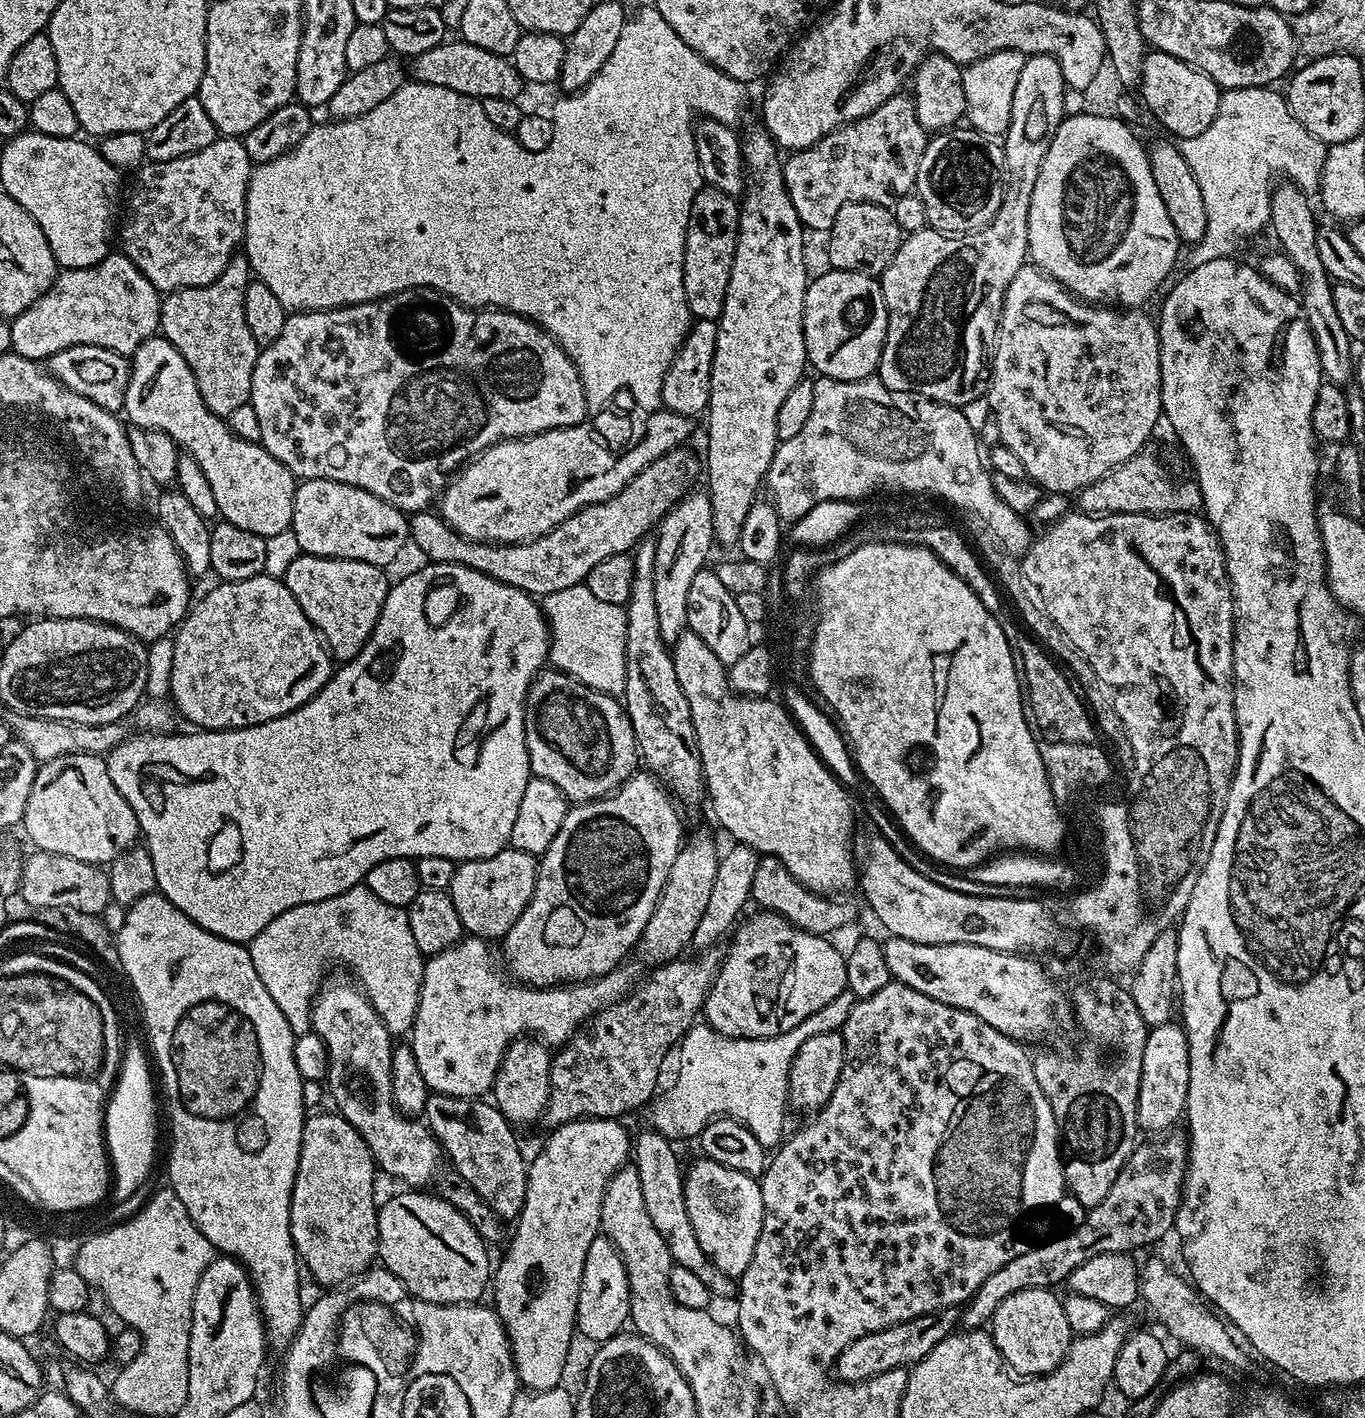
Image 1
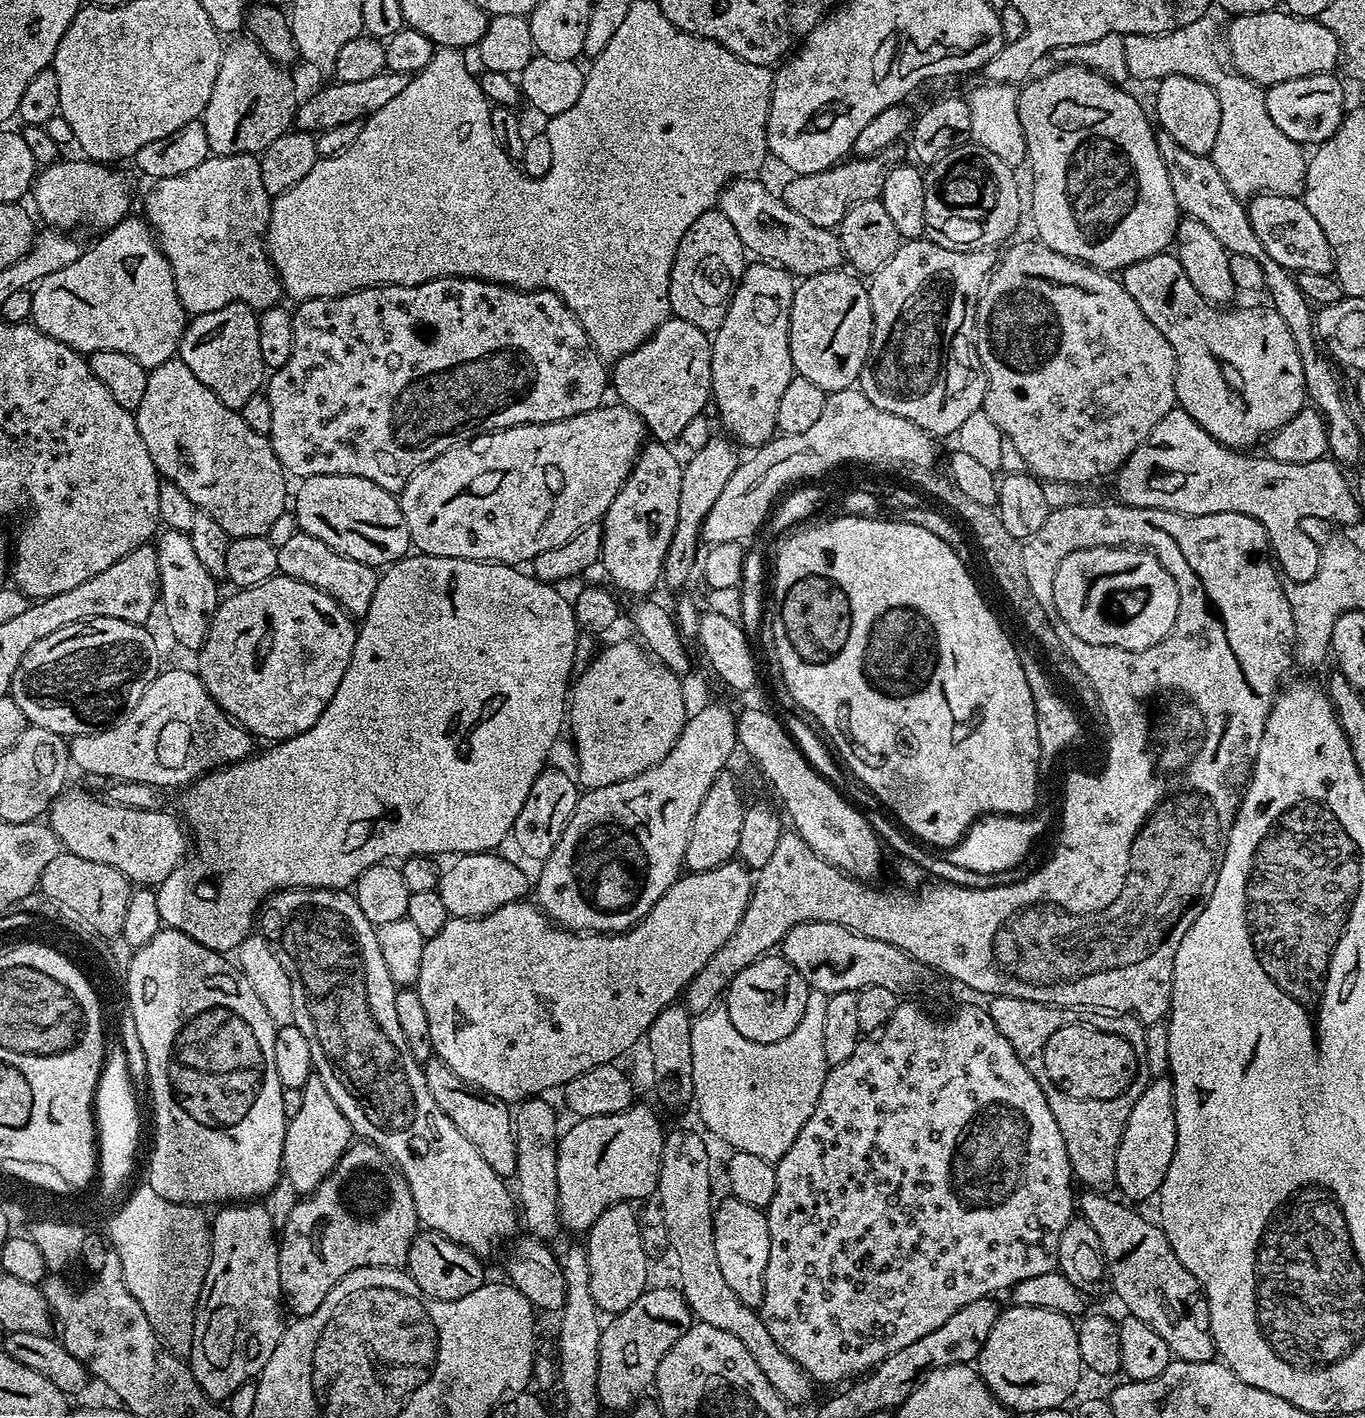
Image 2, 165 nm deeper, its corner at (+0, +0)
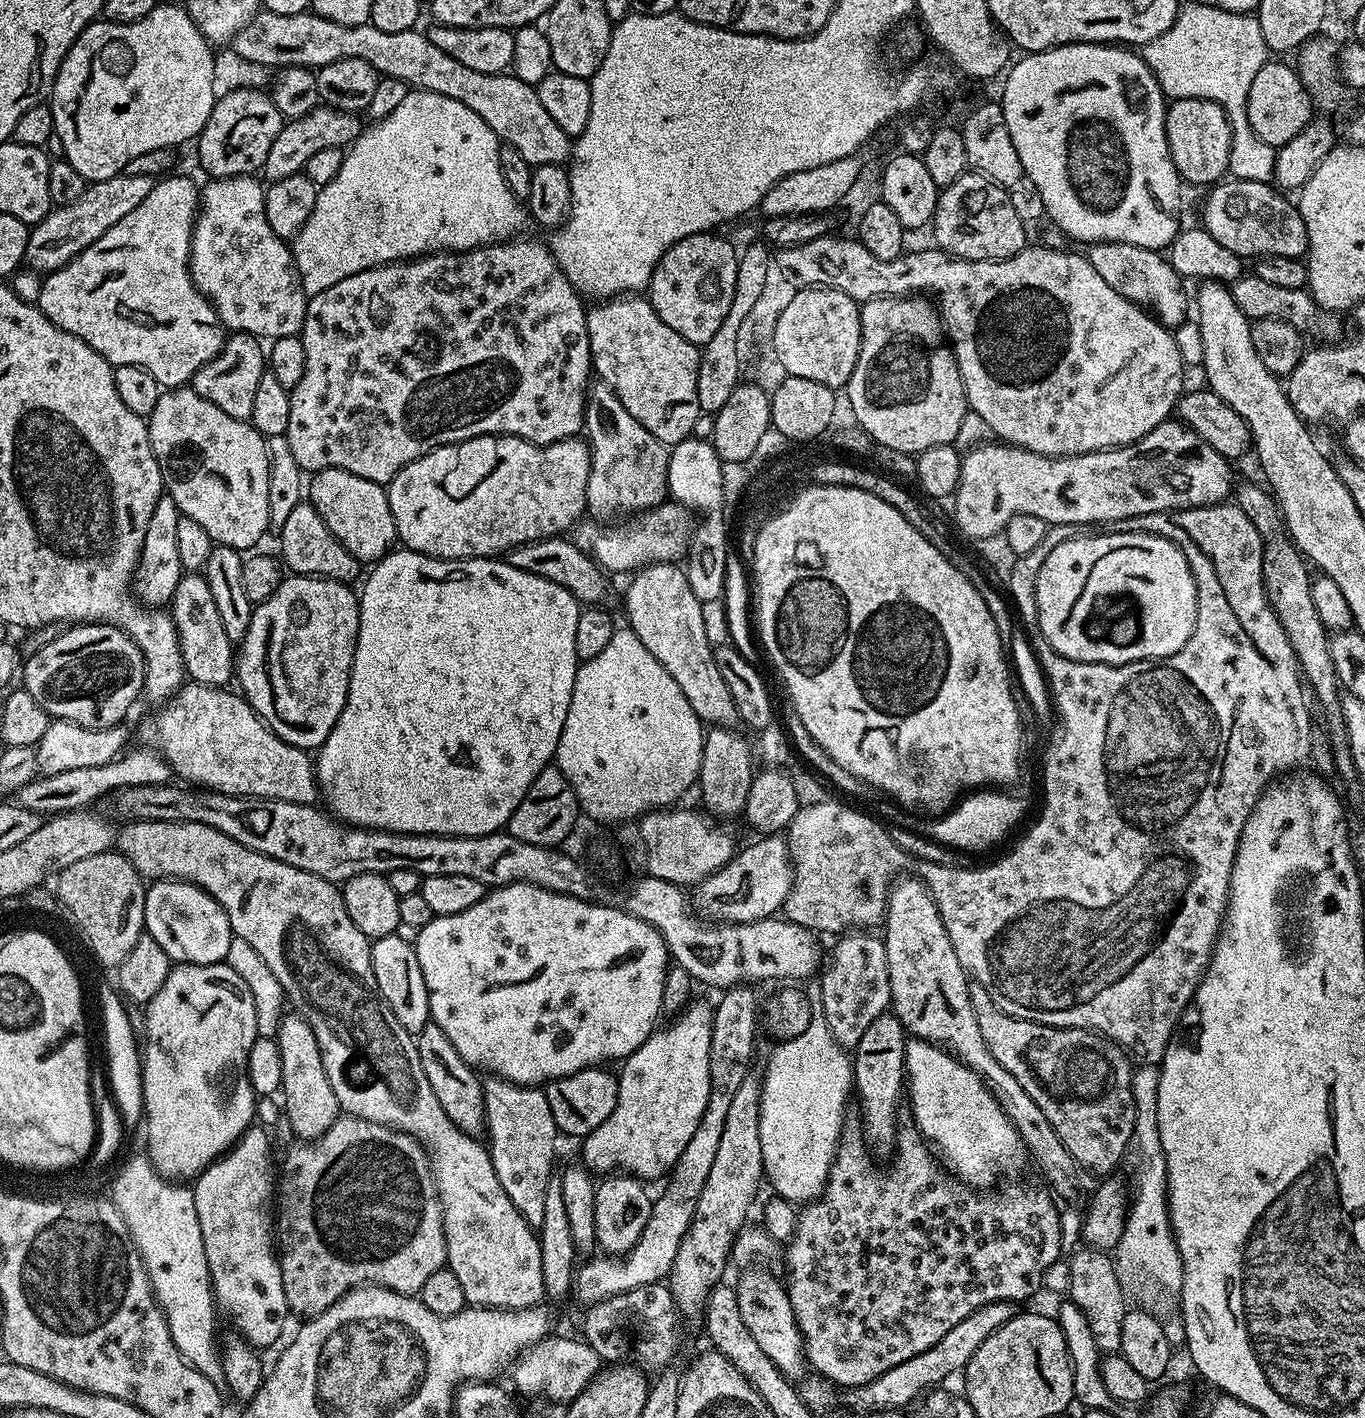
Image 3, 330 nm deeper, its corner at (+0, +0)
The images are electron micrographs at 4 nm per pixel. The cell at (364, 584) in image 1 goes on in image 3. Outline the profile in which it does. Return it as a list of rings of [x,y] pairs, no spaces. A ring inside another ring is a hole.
[[[301,502],[294,507],[290,518],[286,518],[283,523],[278,543],[279,559],[289,573],[297,576],[318,576],[322,580],[337,580],[339,584],[346,585],[351,585],[352,580],[361,579],[361,561],[354,554],[350,554],[350,550],[346,550],[346,546],[342,546],[338,538],[334,538],[334,534],[326,526],[326,522],[322,522],[318,510],[311,502]]]

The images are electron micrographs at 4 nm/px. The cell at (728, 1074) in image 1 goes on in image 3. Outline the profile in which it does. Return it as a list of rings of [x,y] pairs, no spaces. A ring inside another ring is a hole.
[[[813,999],[811,1006],[812,1017],[809,1026],[802,1034],[778,1043],[780,1045],[773,1050],[768,1065],[762,1068],[760,1086],[758,1138],[762,1138],[764,1174],[767,1181],[772,1182],[775,1195],[797,1206],[815,1202],[823,1196],[824,1187],[828,1184],[828,1171],[832,1169],[836,1149],[845,1131],[844,1107],[848,1104],[848,1095],[851,1097],[854,1092],[852,1056],[832,1037],[820,999]]]

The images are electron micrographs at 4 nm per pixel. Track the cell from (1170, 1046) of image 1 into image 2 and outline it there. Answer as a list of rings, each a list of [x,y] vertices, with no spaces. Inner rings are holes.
[[[1152,1078],[1147,1081],[1148,1088],[1144,1088],[1140,1092],[1140,1097],[1137,1095],[1135,1099],[1132,1101],[1132,1109],[1130,1110],[1130,1118],[1126,1122],[1126,1130],[1122,1134],[1122,1138],[1120,1139],[1120,1144],[1116,1148],[1116,1188],[1118,1189],[1119,1195],[1121,1197],[1127,1198],[1129,1201],[1132,1200],[1148,1200],[1157,1195],[1160,1191],[1160,1187],[1162,1186],[1162,1182],[1166,1178],[1166,1170],[1170,1166],[1170,1158],[1174,1158],[1174,1154],[1176,1153],[1176,1111],[1174,1110],[1174,1094],[1172,1093],[1172,1082],[1171,1079],[1168,1078]]]

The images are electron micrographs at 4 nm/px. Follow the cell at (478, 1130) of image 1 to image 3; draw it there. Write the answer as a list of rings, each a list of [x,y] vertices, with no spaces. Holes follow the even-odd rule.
[[[431,1020],[417,1033],[415,1041],[426,1080],[430,1083],[430,1088],[443,1112],[464,1133],[471,1136],[481,1135],[486,1128],[484,1089],[475,1069],[461,1058],[442,1028]]]

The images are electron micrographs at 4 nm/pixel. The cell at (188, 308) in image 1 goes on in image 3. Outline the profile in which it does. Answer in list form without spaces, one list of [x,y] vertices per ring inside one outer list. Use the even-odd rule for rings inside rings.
[[[246,332],[231,333],[225,339],[220,353],[206,366],[202,366],[192,375],[191,388],[202,398],[206,398],[206,402],[214,402],[214,406],[218,406],[218,410],[222,410],[225,414],[230,414],[230,418],[251,421],[254,416],[254,394],[258,391],[258,382],[266,370],[266,352],[263,347],[260,349],[260,344],[261,341],[257,337],[250,336]]]

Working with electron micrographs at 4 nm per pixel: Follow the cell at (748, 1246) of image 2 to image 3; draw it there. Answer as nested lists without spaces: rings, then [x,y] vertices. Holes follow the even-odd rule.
[[[744,1270],[740,1281],[735,1281],[734,1287],[738,1298],[738,1310],[742,1313],[742,1320],[750,1329],[758,1346],[770,1357],[770,1362],[778,1366],[778,1370],[789,1378],[803,1377],[806,1369],[804,1336],[800,1332],[800,1323],[796,1321],[794,1306],[790,1306],[787,1287],[778,1284],[768,1270]]]

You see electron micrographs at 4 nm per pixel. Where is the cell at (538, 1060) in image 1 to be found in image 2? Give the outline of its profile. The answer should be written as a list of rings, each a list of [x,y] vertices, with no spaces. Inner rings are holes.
[[[529,1098],[519,1101],[514,1108],[514,1125],[517,1146],[517,1168],[514,1175],[514,1196],[518,1201],[518,1212],[522,1217],[522,1224],[526,1227],[527,1235],[543,1242],[552,1242],[559,1232],[560,1207],[558,1206],[558,1128],[556,1132],[556,1112],[547,1104],[544,1098]]]

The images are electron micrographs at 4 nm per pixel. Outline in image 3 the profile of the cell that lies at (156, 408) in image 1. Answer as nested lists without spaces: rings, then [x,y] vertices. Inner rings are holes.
[[[191,386],[161,391],[154,410],[146,417],[150,446],[160,467],[163,491],[178,506],[181,516],[194,518],[206,530],[213,545],[225,544],[237,550],[252,548],[268,531],[270,514],[267,439],[255,423],[230,418],[206,402]]]

